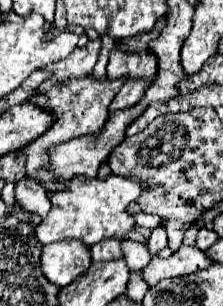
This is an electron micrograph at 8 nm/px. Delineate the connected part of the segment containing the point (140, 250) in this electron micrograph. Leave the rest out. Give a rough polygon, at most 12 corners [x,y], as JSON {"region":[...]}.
{"region":[[122,242],[128,270],[140,274],[152,260],[146,244]]}

